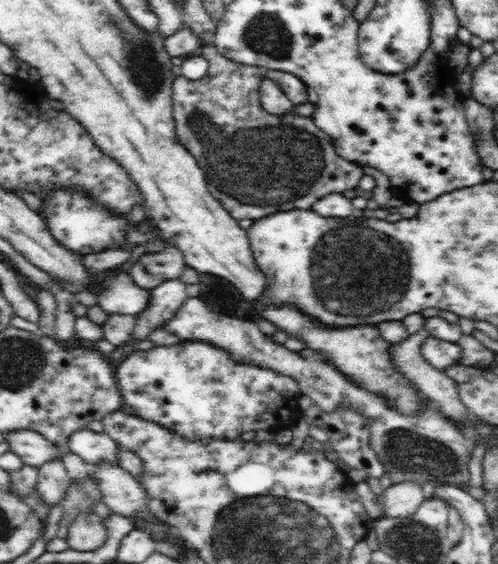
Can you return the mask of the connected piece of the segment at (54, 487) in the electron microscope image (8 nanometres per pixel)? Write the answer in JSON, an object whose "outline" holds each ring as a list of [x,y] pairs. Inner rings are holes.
{"outline":[[[54,458],[46,464],[42,464],[38,472],[39,479],[36,492],[38,496],[36,498],[44,501],[46,505],[59,507],[65,500],[68,484],[71,482],[61,458]]]}

